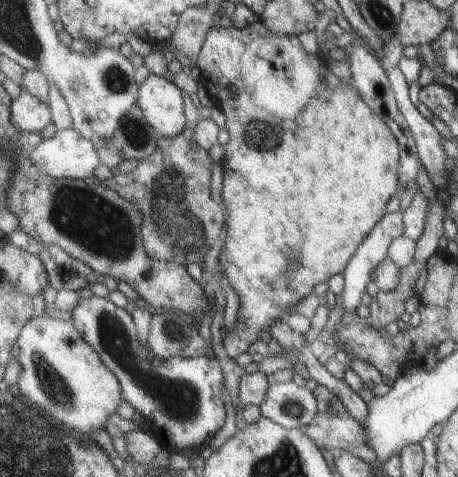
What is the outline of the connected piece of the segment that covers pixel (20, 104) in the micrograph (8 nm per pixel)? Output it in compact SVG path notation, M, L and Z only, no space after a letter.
M26 92L12 104L12 122L21 128L26 135L40 133L52 122L52 108L48 102Z

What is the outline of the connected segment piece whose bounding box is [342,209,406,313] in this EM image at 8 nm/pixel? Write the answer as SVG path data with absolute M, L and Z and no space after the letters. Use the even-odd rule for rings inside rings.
M398 210L395 213L387 213L384 220L380 222L379 226L372 231L368 236L368 240L364 241L363 247L356 252L355 259L348 264L348 268L343 272L345 278L345 287L342 294L343 310L348 312L356 312L362 304L362 296L368 292L368 284L374 280L374 271L389 257L391 244L397 240L398 237L404 236L406 226L404 226L404 212Z

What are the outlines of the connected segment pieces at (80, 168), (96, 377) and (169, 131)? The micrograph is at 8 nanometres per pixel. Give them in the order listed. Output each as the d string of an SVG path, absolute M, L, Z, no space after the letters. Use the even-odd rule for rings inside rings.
M76 128L58 130L51 139L44 140L36 148L30 149L32 162L40 172L46 172L56 178L84 179L96 176L96 168L104 164L103 156L99 152L100 144L82 136Z
M44 312L41 316L34 316L34 318L31 319L31 322L26 324L26 328L24 328L18 342L16 342L14 353L23 370L18 382L21 393L24 394L28 400L32 400L32 404L34 404L36 408L47 413L53 419L62 423L69 430L78 433L85 439L94 440L94 442L96 442L94 438L95 434L98 434L98 431L107 430L106 423L108 422L108 418L110 418L113 414L119 413L120 406L122 406L123 403L122 398L124 398L124 396L122 396L122 383L120 377L116 376L116 373L112 372L112 369L103 361L103 357L100 356L100 353L92 346L92 344L90 344L90 342L86 340L86 338L84 338L84 334L76 328L76 324L54 318L46 314L46 312Z
M152 74L140 88L140 102L138 102L145 112L148 122L156 128L158 134L163 137L175 137L186 131L190 126L186 119L186 104L184 104L184 92L178 86L162 75Z

